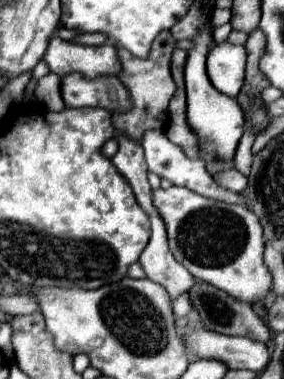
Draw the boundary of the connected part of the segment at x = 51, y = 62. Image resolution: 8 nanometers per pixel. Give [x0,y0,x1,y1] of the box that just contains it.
[43,37,121,79]

